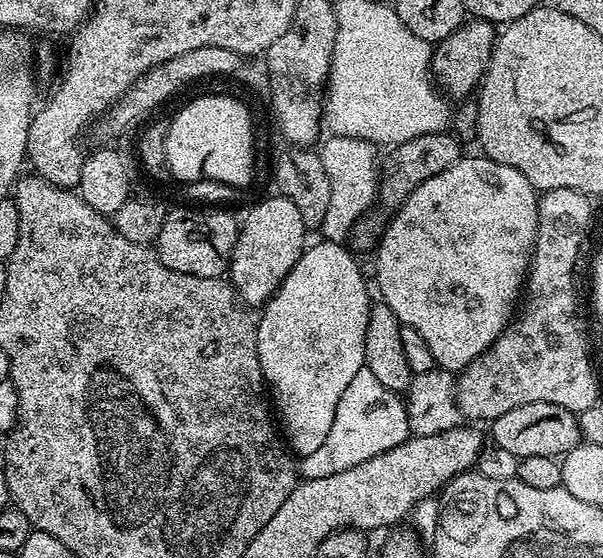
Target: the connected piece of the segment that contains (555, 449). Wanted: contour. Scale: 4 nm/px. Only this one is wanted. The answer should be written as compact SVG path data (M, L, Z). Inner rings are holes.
M546 401L518 405L518 409L510 409L502 413L502 417L491 420L490 427L493 441L516 459L548 459L551 455L562 457L582 442L579 418L573 412Z

